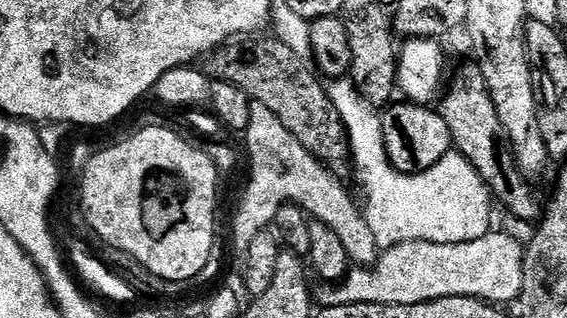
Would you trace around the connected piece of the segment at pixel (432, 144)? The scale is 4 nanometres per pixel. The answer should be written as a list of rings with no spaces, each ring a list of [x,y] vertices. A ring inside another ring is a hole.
[[[392,102],[383,109],[380,121],[382,122],[382,142],[386,146],[389,162],[402,174],[413,176],[415,172],[430,170],[446,153],[453,151],[450,126],[440,116],[435,107],[427,104]]]

